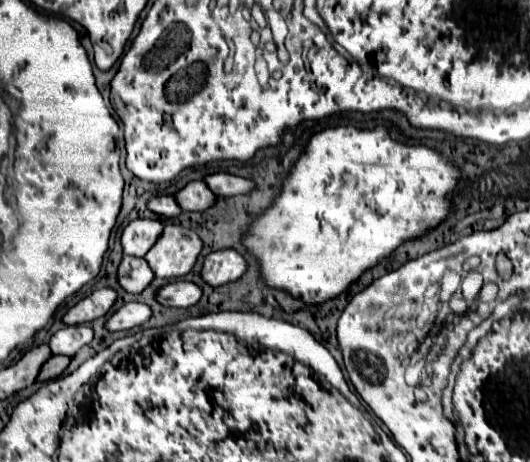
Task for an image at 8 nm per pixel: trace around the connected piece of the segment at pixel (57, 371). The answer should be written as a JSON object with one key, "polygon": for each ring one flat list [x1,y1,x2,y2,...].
{"polygon":[[50,356,50,358,44,362,44,366,40,368,38,382,48,382,48,380,58,378,58,376,64,372,64,368,68,366,68,362,70,362,68,356]]}

